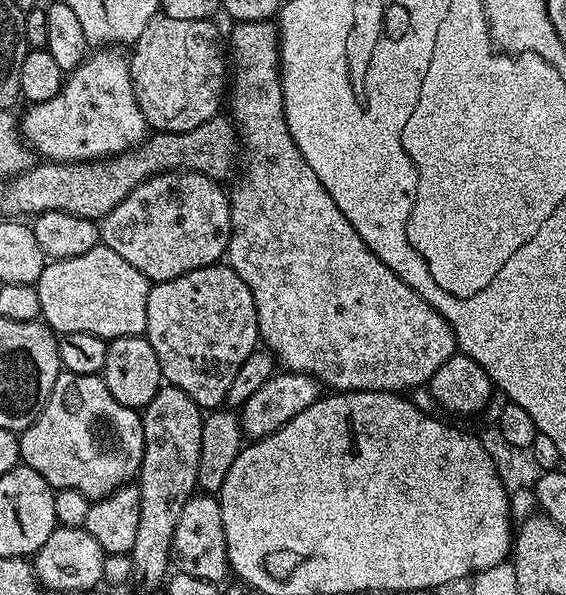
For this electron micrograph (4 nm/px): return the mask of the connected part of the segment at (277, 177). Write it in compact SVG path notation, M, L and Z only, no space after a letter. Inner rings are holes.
M250 21L249 23L236 23L232 31L232 51L230 47L230 59L234 64L236 62L236 76L234 74L230 79L230 99L232 95L232 111L234 122L238 132L239 140L242 142L242 171L244 167L244 177L240 184L233 191L230 191L230 202L232 204L232 236L228 242L228 253L226 256L227 266L234 269L234 273L238 273L238 277L242 277L242 281L246 281L246 285L250 289L250 293L254 297L254 305L258 313L258 329L260 330L260 339L263 346L275 356L275 362L279 364L284 371L301 371L304 375L315 376L325 388L331 389L333 392L338 391L395 391L397 393L408 393L411 387L423 388L434 377L434 373L450 356L457 354L456 335L452 332L452 326L443 319L438 311L435 311L428 304L428 300L422 298L414 289L410 289L410 285L402 282L397 275L386 266L381 259L375 255L366 245L366 241L362 241L362 237L358 237L358 233L354 229L354 225L350 225L350 221L346 221L346 217L342 213L342 209L338 209L338 205L334 205L334 197L330 197L330 193L326 193L326 189L322 185L322 181L318 181L318 173L314 173L314 169L310 169L310 165L306 165L306 157L302 157L302 153L298 149L298 145L294 145L294 137L290 137L290 129L284 120L284 98L280 89L280 37L278 27L272 21Z

